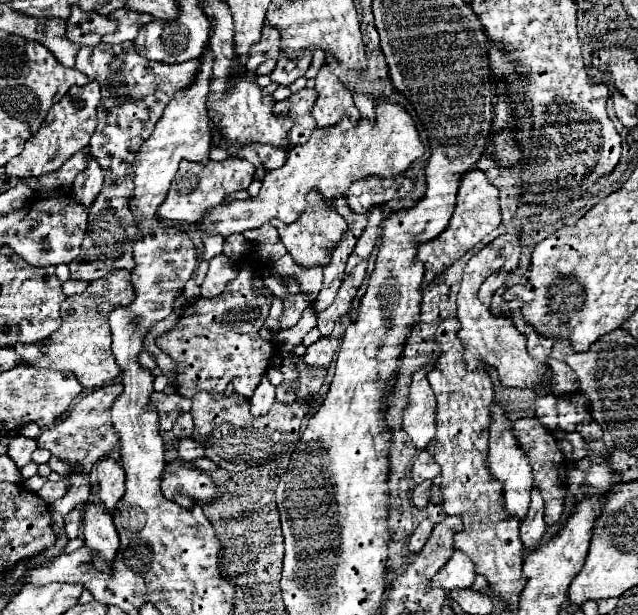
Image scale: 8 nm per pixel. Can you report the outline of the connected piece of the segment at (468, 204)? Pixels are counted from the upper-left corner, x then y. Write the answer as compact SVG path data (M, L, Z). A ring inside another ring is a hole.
M473 169L473 171L465 173L465 177L461 179L461 189L457 193L455 213L451 217L449 227L445 229L445 233L441 233L441 237L437 237L425 245L419 245L417 259L425 265L425 269L433 271L433 275L441 277L447 267L451 267L457 259L461 259L467 251L471 251L479 241L483 241L483 237L487 237L499 225L501 225L499 191L497 191L497 187L493 187L489 183L489 179L483 171Z

